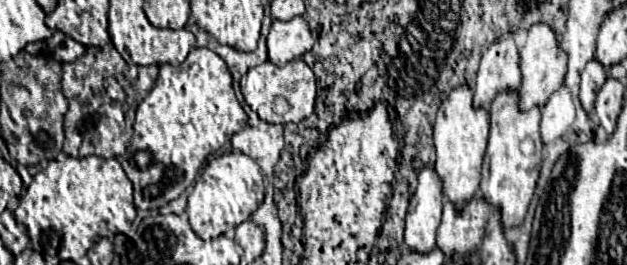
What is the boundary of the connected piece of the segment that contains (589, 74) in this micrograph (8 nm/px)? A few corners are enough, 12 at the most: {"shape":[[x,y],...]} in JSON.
{"shape":[[588,62],[580,82],[580,102],[592,114],[596,92],[606,82],[604,66]]}

